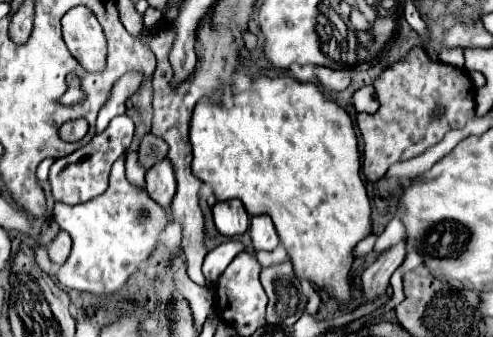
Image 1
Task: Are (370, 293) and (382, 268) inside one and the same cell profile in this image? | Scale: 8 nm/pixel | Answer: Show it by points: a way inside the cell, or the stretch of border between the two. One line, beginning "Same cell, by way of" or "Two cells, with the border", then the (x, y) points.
Same cell, by way of (376, 281)

